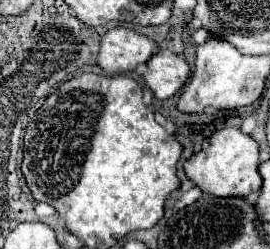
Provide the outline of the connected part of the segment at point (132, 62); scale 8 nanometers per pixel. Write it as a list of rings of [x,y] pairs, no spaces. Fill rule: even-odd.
[[[113,27],[101,37],[99,67],[103,67],[107,75],[135,71],[139,65],[145,65],[155,51],[159,51],[155,39],[129,27]]]

